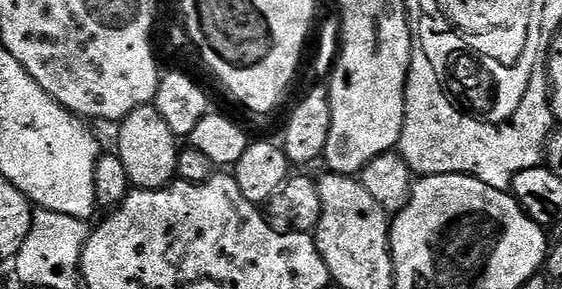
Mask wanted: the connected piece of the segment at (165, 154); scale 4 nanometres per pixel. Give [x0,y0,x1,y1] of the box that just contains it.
[115,104,181,190]

